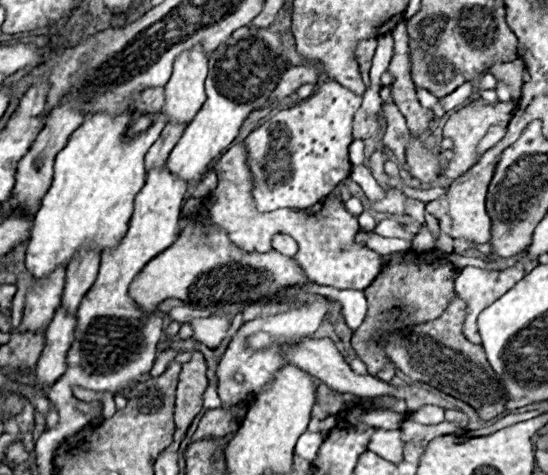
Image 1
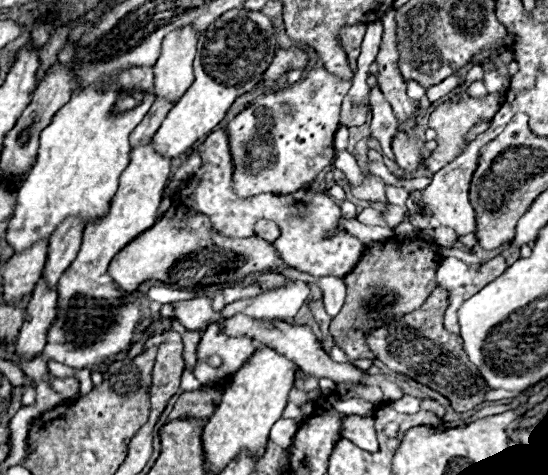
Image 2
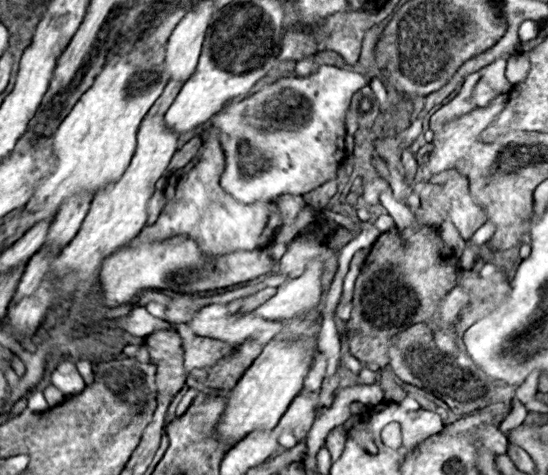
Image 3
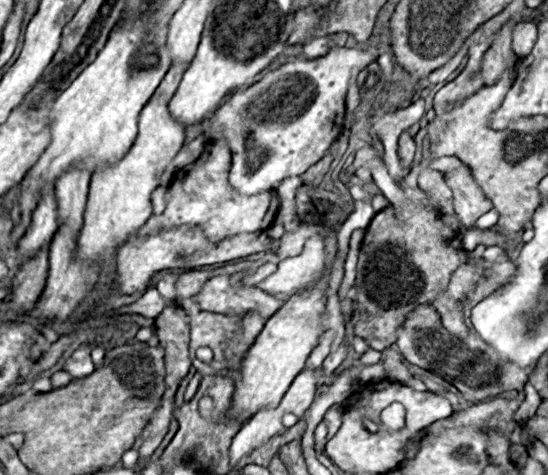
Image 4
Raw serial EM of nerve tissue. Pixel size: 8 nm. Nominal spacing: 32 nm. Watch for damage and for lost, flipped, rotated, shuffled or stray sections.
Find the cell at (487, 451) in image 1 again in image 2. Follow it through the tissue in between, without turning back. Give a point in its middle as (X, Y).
(439, 474)

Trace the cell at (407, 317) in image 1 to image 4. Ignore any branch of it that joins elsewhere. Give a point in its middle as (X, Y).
(411, 252)

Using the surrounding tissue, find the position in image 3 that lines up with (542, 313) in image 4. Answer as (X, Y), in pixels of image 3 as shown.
(534, 334)

